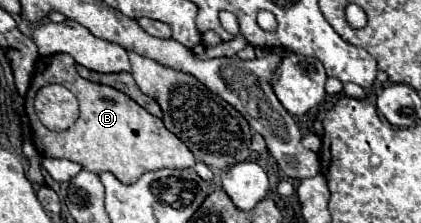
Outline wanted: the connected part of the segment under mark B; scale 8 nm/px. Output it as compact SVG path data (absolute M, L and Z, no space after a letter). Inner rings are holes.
M57 53L37 59L33 79L25 95L25 113L31 127L31 143L37 153L43 155L45 151L45 157L63 157L81 163L91 173L111 171L125 185L135 183L147 171L157 171L163 167L189 169L195 165L193 153L185 147L181 139L165 129L161 119L147 113L125 93L79 77L71 55ZM45 83L63 83L79 99L79 121L73 127L65 131L51 131L45 125L37 123L33 99L37 89Z

